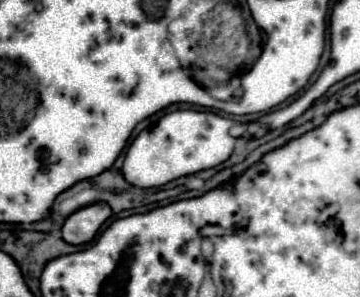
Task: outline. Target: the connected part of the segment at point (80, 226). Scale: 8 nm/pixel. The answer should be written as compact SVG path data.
M106 202L84 206L64 222L62 238L68 244L86 244L94 240L96 232L110 216L112 216L112 208Z

